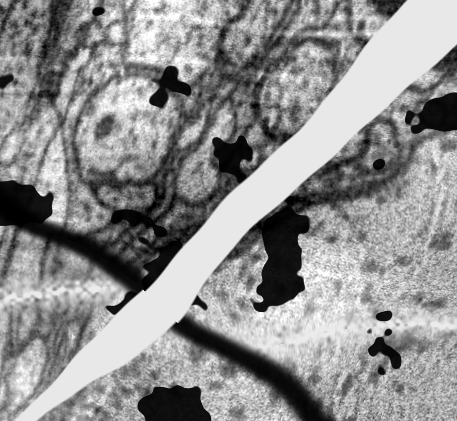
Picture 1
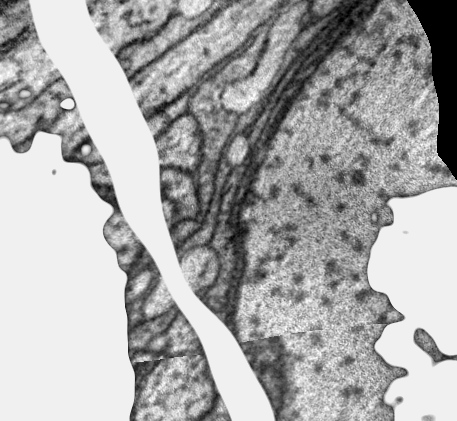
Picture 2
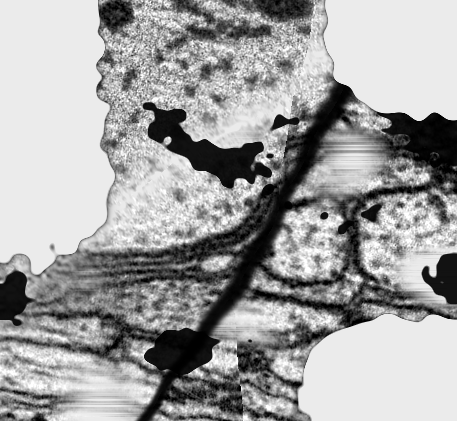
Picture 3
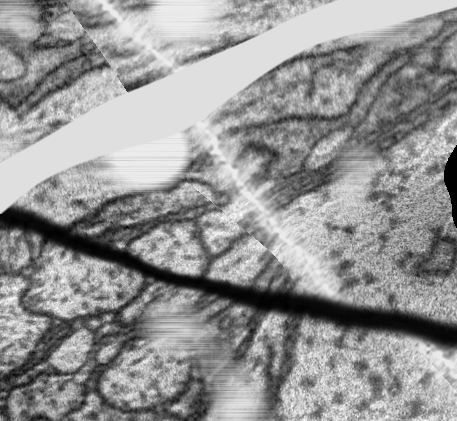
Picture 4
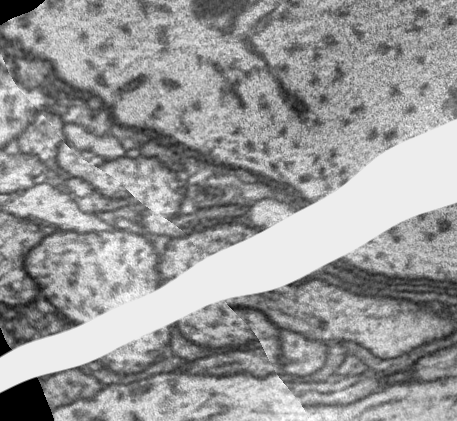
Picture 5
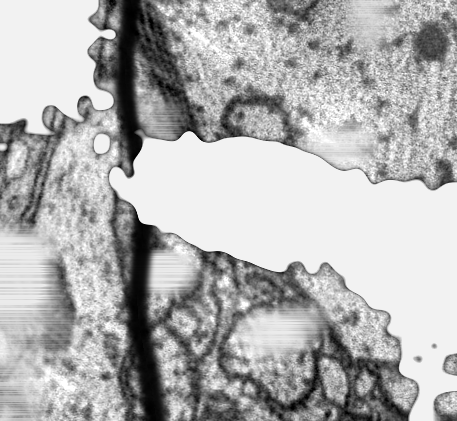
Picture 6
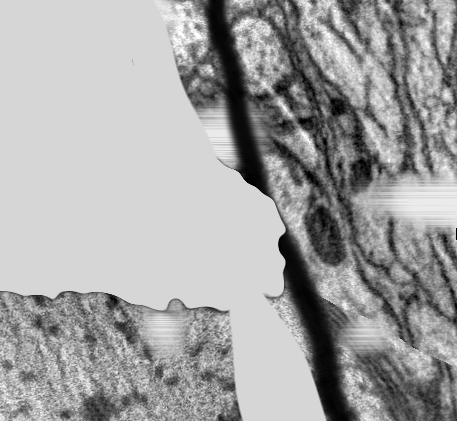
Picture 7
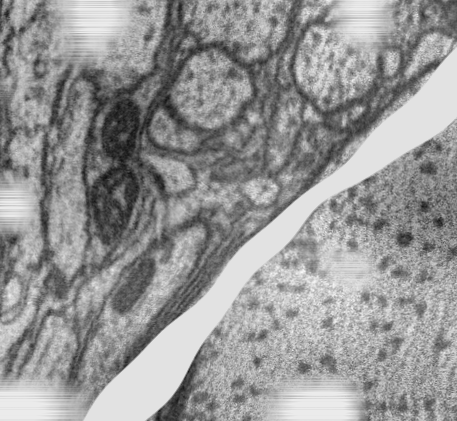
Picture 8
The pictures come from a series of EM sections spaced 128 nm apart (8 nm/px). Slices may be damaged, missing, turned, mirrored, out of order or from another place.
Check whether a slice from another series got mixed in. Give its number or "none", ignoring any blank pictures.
none

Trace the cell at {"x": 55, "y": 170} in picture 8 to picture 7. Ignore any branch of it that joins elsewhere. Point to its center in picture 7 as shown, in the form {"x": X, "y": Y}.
{"x": 409, "y": 226}

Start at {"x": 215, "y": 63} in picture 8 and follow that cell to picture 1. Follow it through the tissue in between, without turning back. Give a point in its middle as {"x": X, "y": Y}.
{"x": 127, "y": 128}

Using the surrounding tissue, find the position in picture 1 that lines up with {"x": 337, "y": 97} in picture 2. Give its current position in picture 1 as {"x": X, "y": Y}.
{"x": 137, "y": 375}

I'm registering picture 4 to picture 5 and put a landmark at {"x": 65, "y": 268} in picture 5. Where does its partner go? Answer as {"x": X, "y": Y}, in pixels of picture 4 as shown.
{"x": 56, "y": 285}

